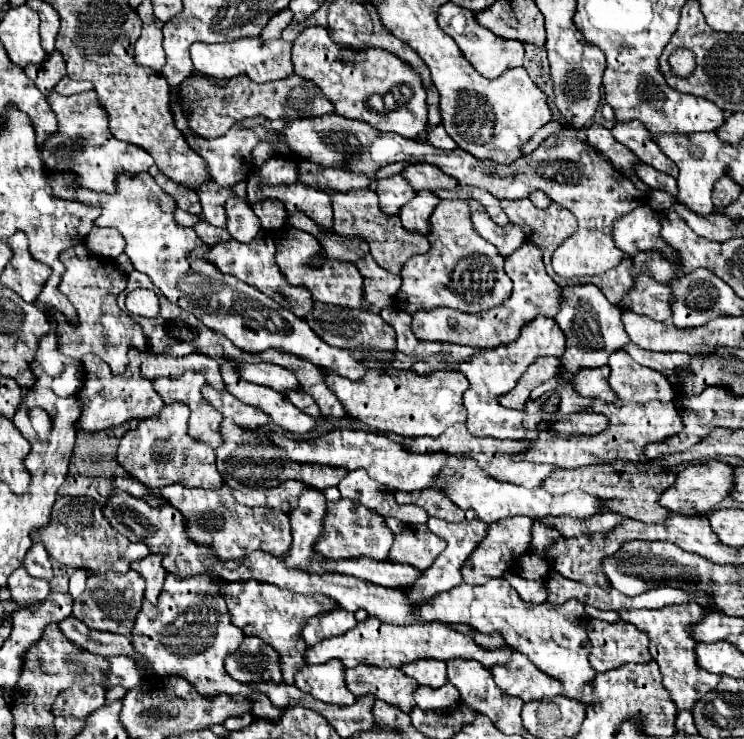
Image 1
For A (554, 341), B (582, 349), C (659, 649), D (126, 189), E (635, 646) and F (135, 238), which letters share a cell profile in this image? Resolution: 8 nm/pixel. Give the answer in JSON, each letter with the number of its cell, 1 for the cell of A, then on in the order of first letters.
{"A":1,"B":2,"C":3,"D":4,"E":5,"F":4}

